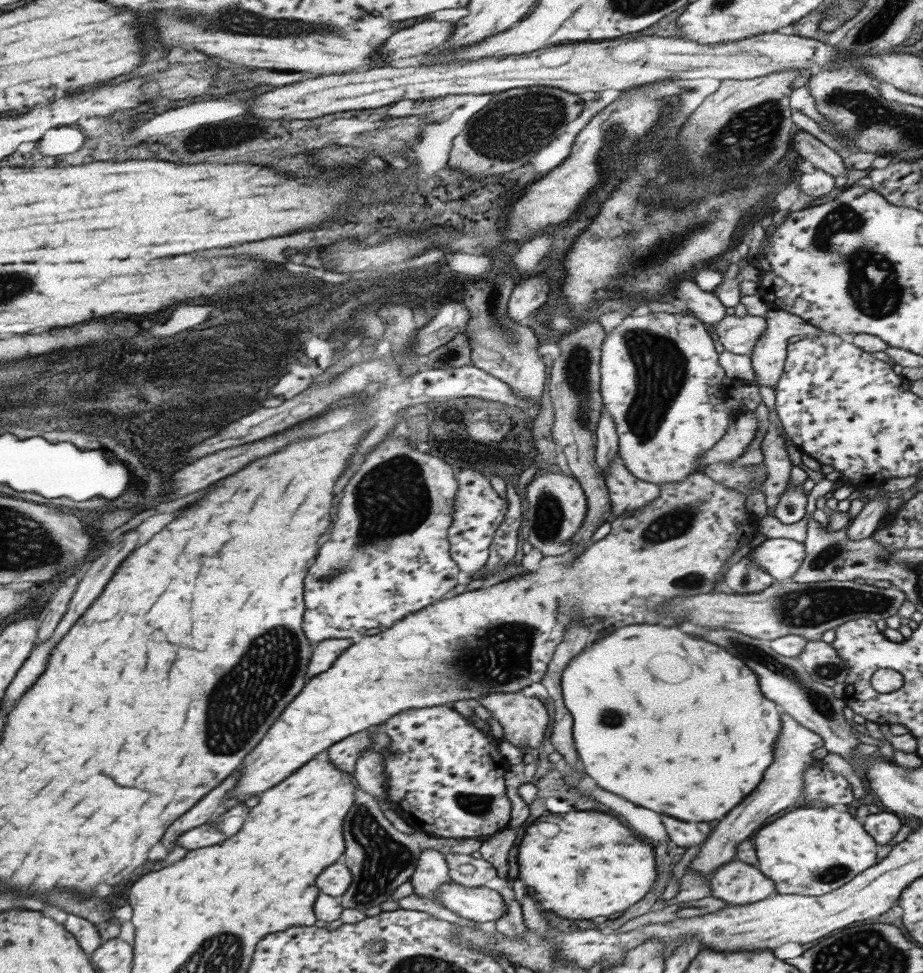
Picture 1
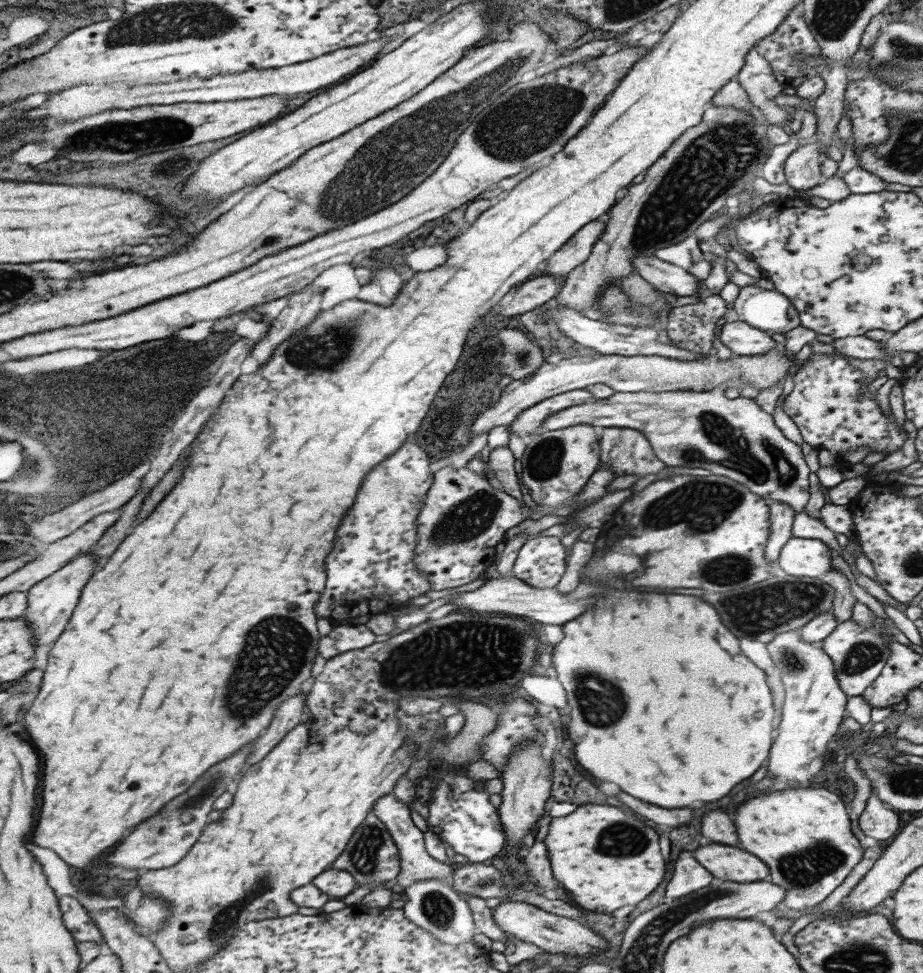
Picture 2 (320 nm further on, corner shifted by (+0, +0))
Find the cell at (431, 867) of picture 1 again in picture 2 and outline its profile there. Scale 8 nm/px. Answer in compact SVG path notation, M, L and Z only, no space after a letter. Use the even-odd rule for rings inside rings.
M432 878L408 882L402 897L401 905L403 906L399 909L403 911L404 917L439 942L459 946L472 940L475 933L472 912L469 911L467 903L445 881Z

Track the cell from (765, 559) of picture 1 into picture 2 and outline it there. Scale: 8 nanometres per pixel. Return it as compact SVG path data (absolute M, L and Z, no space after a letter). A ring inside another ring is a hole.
M791 538L781 547L777 564L787 575L820 578L830 570L829 548L814 538Z

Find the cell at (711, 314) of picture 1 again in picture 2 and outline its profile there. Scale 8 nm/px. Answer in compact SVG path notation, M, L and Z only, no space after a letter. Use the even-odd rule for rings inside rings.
M655 255L633 257L632 267L643 280L659 292L677 298L696 296L700 292L700 282L693 275L678 266L660 261Z

